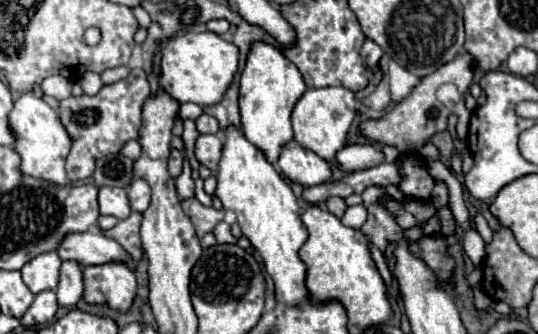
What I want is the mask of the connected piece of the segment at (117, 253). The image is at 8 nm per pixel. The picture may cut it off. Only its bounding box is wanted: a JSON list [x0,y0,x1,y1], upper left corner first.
[57,232,135,270]

